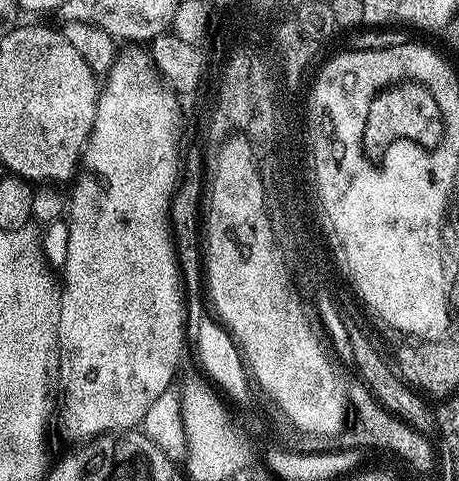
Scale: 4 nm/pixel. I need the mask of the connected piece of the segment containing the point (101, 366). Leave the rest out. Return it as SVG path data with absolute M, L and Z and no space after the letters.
M130 44L130 45L127 45L127 46L126 46L126 47L125 47L125 48L127 48L127 50L122 50L122 49L119 49L119 50L118 50L118 51L117 51L117 54L116 54L116 57L115 57L115 59L114 59L114 62L113 62L113 63L112 63L112 65L110 65L110 68L109 68L109 70L107 70L107 71L106 71L106 73L105 73L105 75L104 75L104 81L103 81L103 82L102 82L102 83L101 83L101 86L100 86L100 89L99 89L99 92L98 92L98 107L97 107L97 108L96 108L96 118L95 118L95 120L94 120L94 127L93 127L93 128L92 128L92 132L91 132L91 133L90 133L90 139L88 139L88 140L87 140L87 141L86 141L86 149L85 149L85 150L83 150L83 152L82 152L82 160L81 160L81 163L80 163L80 166L81 166L81 169L79 169L79 170L78 170L78 171L77 171L77 174L76 174L76 177L75 177L75 178L74 178L74 179L73 179L73 182L72 182L72 187L73 187L73 186L74 186L74 191L72 191L72 192L71 192L71 191L69 191L69 194L68 194L68 223L69 223L69 228L70 228L70 235L69 235L69 236L68 236L68 254L67 254L67 259L66 259L66 260L64 260L64 264L63 264L63 265L62 265L62 267L61 267L61 268L60 268L60 297L59 297L59 300L58 300L58 348L57 348L57 351L56 351L56 386L57 386L57 389L58 389L58 386L59 386L59 388L60 388L60 389L62 389L62 426L63 426L63 428L64 428L64 429L66 429L66 430L67 430L67 432L68 432L68 433L70 433L70 434L71 434L71 436L72 436L72 437L74 437L74 438L78 438L78 439L74 439L74 440L89 440L89 439L92 439L92 438L96 438L96 437L98 437L98 435L99 435L99 434L113 434L113 433L115 433L115 432L117 432L117 431L120 431L120 430L133 430L133 429L135 429L135 428L138 428L138 427L141 427L141 426L142 426L142 425L143 425L143 422L144 422L144 420L145 420L145 413L146 413L146 412L148 412L148 408L151 408L151 407L152 407L152 404L153 404L153 403L155 403L155 401L156 401L156 400L157 400L157 399L159 399L159 397L160 397L160 396L161 396L161 394L162 394L162 393L164 393L164 392L166 392L166 391L169 391L169 390L170 390L170 389L171 389L171 387L173 387L173 386L174 386L174 385L172 385L172 384L173 384L173 382L174 382L174 373L176 373L176 372L177 372L177 370L178 370L178 361L180 361L180 360L181 360L181 358L182 358L182 341L184 341L184 340L185 340L185 338L186 338L186 340L187 340L187 338L188 338L188 332L187 332L187 336L186 336L186 308L188 308L188 302L187 302L187 299L186 299L186 298L185 298L185 297L184 297L184 287L183 287L183 279L182 279L182 272L181 272L181 271L180 271L180 269L179 269L179 262L178 262L178 256L177 256L177 253L176 253L176 251L175 251L175 242L174 242L174 239L173 239L173 237L172 237L172 231L171 231L171 222L170 222L170 217L168 217L168 215L166 215L166 197L168 197L168 187L169 187L169 185L170 185L170 184L172 184L172 183L173 183L173 182L174 182L174 125L176 125L176 118L177 118L177 117L178 117L178 116L179 116L179 108L178 108L178 106L177 106L177 100L178 100L178 98L179 98L179 95L177 95L177 94L175 94L175 93L174 93L174 91L173 91L173 90L171 90L171 89L169 89L169 88L168 88L168 87L167 87L167 85L166 85L166 83L165 83L165 82L163 82L163 80L162 80L162 76L161 76L161 74L159 74L159 72L158 72L158 69L157 69L157 68L156 68L156 67L155 67L155 66L154 66L154 60L153 60L153 58L151 58L151 56L150 56L150 51L149 51L149 49L146 49L146 48L143 48L143 47L142 47L142 46L141 46L141 45L138 45L138 44Z

